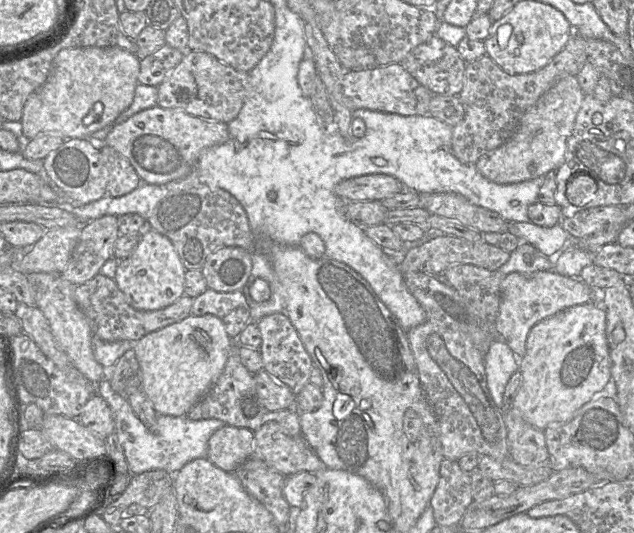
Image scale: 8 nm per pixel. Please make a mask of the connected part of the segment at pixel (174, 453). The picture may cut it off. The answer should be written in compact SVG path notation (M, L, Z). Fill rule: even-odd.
M93 336L94 357L103 366L103 380L96 385L96 393L107 402L112 410L115 433L123 448L129 473L138 475L147 471L165 470L176 474L190 461L205 458L209 438L226 424L219 419L191 420L186 415L179 417L158 415L155 425L146 427L135 415L127 399L116 393L110 385L116 362L126 351L133 348L133 343L135 342L105 342L97 336Z

